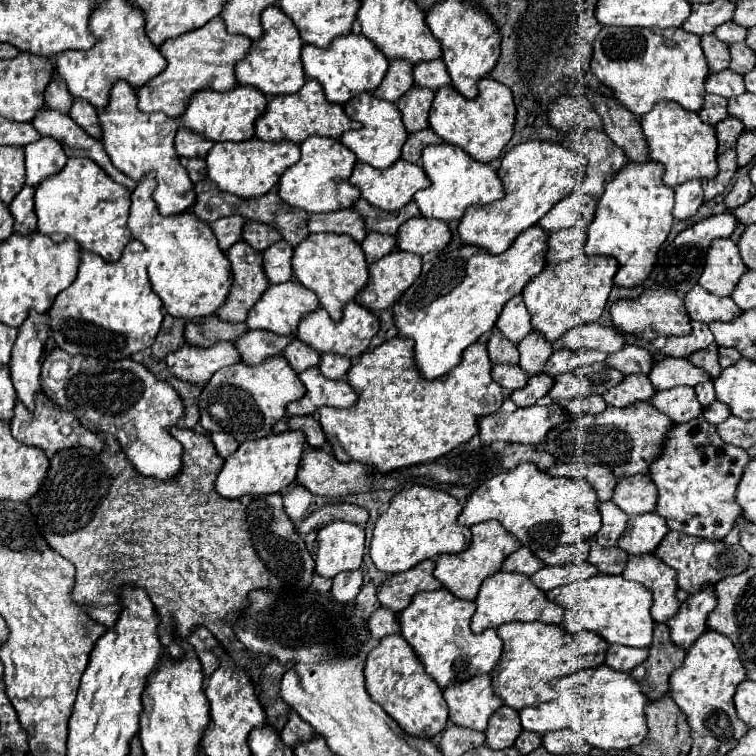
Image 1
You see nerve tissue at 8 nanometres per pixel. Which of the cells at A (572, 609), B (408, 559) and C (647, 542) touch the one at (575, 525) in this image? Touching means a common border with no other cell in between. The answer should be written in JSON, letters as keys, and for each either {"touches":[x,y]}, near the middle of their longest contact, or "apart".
{"A":"apart","B":{"touches":[457,519]},"C":"apart"}

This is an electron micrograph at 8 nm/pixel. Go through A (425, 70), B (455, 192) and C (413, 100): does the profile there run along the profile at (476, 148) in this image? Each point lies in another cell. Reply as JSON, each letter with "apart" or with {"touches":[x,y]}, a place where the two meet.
{"A":{"touches":[443,86]},"B":{"touches":[466,153]},"C":{"touches":[430,108]}}

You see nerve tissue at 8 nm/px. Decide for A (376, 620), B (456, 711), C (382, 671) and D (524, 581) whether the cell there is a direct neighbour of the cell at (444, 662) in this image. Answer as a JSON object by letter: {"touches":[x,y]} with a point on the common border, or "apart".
{"A":{"touches":[400,622]},"B":{"touches":[466,680]},"C":{"touches":[421,661]},"D":{"touches":[471,619]}}

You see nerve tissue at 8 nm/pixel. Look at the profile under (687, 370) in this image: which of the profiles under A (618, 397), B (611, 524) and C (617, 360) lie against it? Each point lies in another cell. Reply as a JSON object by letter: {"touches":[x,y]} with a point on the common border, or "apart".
{"A":{"touches":[652,383]},"B":"apart","C":{"touches":[653,366]}}

